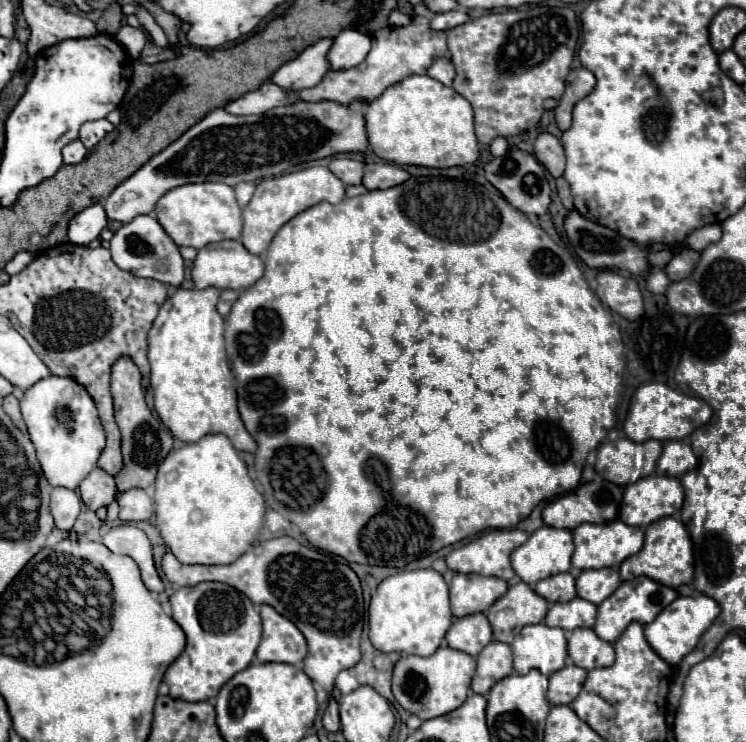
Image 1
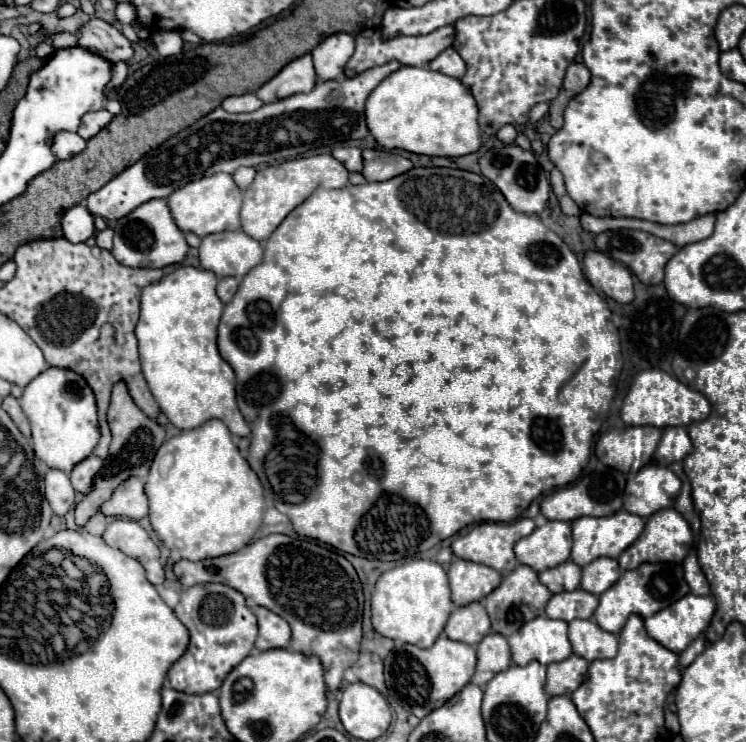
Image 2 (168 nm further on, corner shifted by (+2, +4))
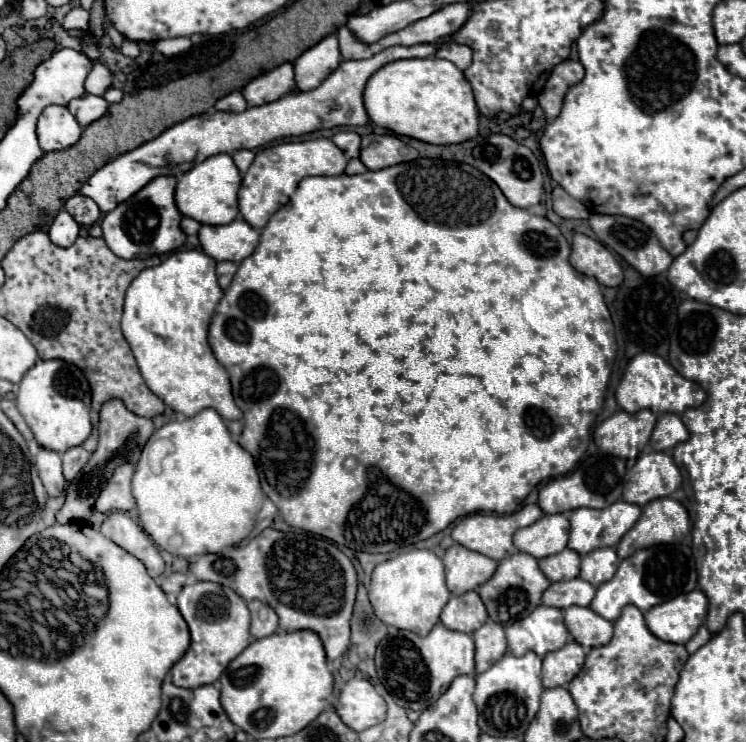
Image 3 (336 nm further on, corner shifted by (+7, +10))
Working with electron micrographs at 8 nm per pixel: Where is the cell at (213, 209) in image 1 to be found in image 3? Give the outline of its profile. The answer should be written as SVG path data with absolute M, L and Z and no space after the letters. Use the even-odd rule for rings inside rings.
M217 154L197 164L191 172L185 172L175 186L175 204L183 216L197 220L199 224L229 224L237 218L237 192L241 186L241 174L231 156Z

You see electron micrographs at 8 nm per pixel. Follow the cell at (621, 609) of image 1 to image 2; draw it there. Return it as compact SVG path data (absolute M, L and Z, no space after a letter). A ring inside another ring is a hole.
M646 562L634 570L624 572L620 576L620 580L600 596L600 604L594 612L594 620L602 630L618 634L630 614L640 614L642 618L648 618L648 616L668 608L672 602L684 598L686 594L690 594L690 586L684 580L682 564L674 564L674 562L650 564L650 562Z

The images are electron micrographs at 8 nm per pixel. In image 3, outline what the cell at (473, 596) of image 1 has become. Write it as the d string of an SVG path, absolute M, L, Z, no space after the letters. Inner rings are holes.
M453 544L443 556L443 566L449 592L461 596L479 588L479 584L485 584L495 574L497 562L479 552L471 552L461 544Z

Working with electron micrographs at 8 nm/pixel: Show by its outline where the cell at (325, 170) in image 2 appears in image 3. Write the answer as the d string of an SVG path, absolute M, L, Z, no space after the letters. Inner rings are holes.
M327 138L305 140L305 142L285 142L273 148L263 148L255 154L253 164L243 176L239 190L239 212L253 228L261 230L269 218L287 204L299 182L307 176L341 176L345 172L347 158L343 152Z

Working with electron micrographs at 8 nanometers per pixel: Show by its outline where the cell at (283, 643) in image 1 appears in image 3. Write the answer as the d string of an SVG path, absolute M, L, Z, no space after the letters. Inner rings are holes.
M249 600L247 606L251 612L251 634L255 638L265 638L277 632L279 618L271 608L267 608L267 604L259 600Z

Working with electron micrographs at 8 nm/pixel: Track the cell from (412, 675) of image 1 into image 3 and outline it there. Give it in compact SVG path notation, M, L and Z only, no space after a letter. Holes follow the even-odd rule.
M441 622L425 638L407 630L389 628L389 636L377 646L375 664L379 680L393 696L395 704L403 708L409 706L415 712L423 712L449 688L453 678L461 674L475 674L473 652L475 646L469 634L447 630Z

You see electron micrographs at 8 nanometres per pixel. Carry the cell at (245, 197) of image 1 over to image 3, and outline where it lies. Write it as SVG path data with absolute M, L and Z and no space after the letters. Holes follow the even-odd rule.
M239 150L239 152L233 154L233 162L235 162L235 166L239 168L241 174L247 172L247 168L253 162L253 158L255 158L255 152L251 152L251 150Z

